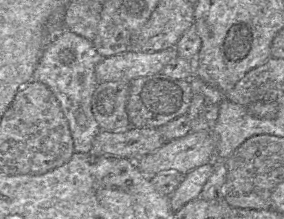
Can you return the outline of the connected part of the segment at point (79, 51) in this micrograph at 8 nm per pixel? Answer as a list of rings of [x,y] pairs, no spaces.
[[[62,30],[44,48],[32,80],[41,82],[55,95],[73,139],[75,153],[90,153],[95,136],[101,131],[91,110],[91,100],[98,85],[95,66],[104,57],[97,53],[92,42],[68,30]]]

